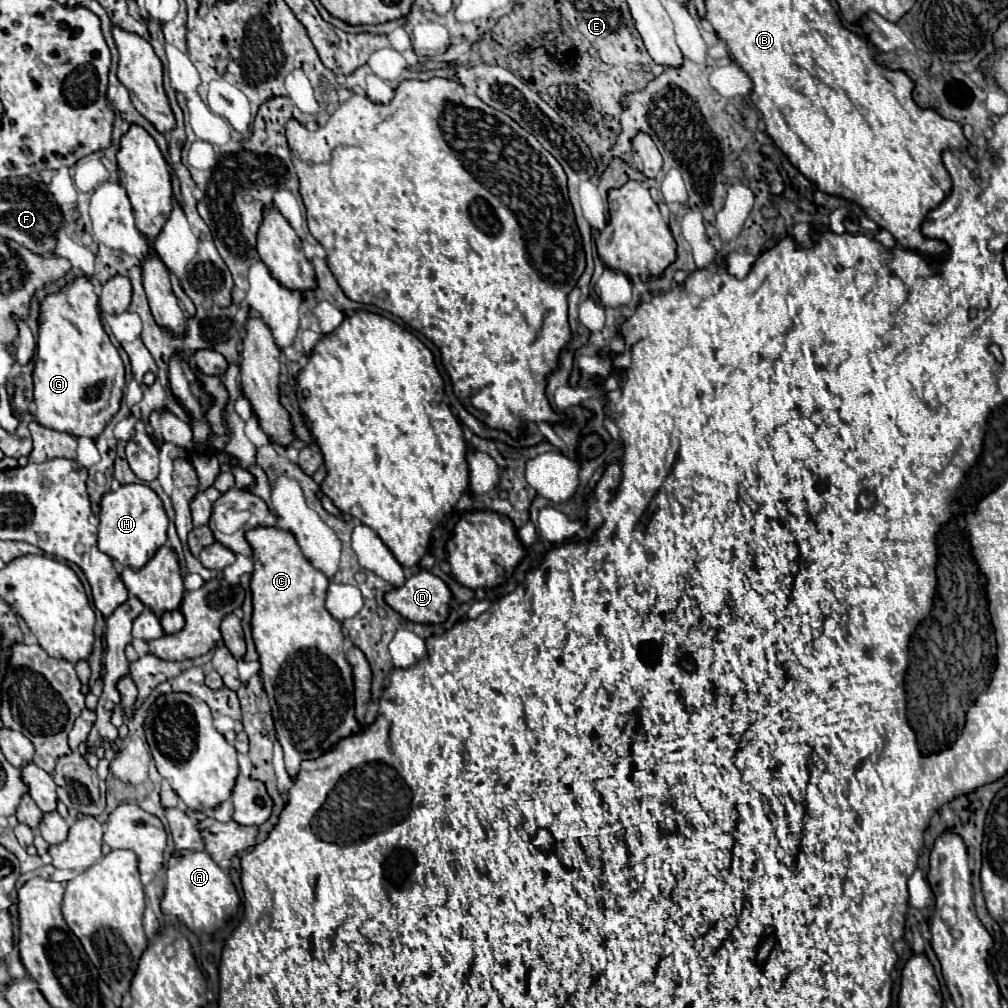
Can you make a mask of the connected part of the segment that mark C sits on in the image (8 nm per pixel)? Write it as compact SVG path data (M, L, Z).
M254 528L246 532L246 540L252 546L254 572L250 580L252 588L252 638L262 664L264 690L272 704L272 718L276 726L276 738L284 750L286 772L296 778L304 760L316 760L330 750L338 740L358 734L362 730L354 716L354 682L352 666L344 654L342 624L330 616L324 606L330 580L316 570L308 558L304 558L296 538L278 528Z

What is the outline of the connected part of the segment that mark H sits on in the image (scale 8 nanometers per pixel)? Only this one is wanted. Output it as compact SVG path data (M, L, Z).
M124 484L116 492L108 492L100 504L100 526L98 526L98 550L108 554L120 566L134 570L142 568L160 546L168 542L168 516L162 508L158 494L146 484Z

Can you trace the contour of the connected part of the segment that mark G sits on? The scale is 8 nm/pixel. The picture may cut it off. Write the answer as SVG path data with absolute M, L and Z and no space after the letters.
M86 276L76 278L72 284L64 286L60 292L50 294L42 302L40 316L40 336L36 344L36 364L34 364L34 404L36 422L48 426L56 432L72 434L74 438L98 438L106 424L120 408L122 388L124 388L124 366L118 350L110 342L102 328L98 312L98 296L92 290L92 282Z

